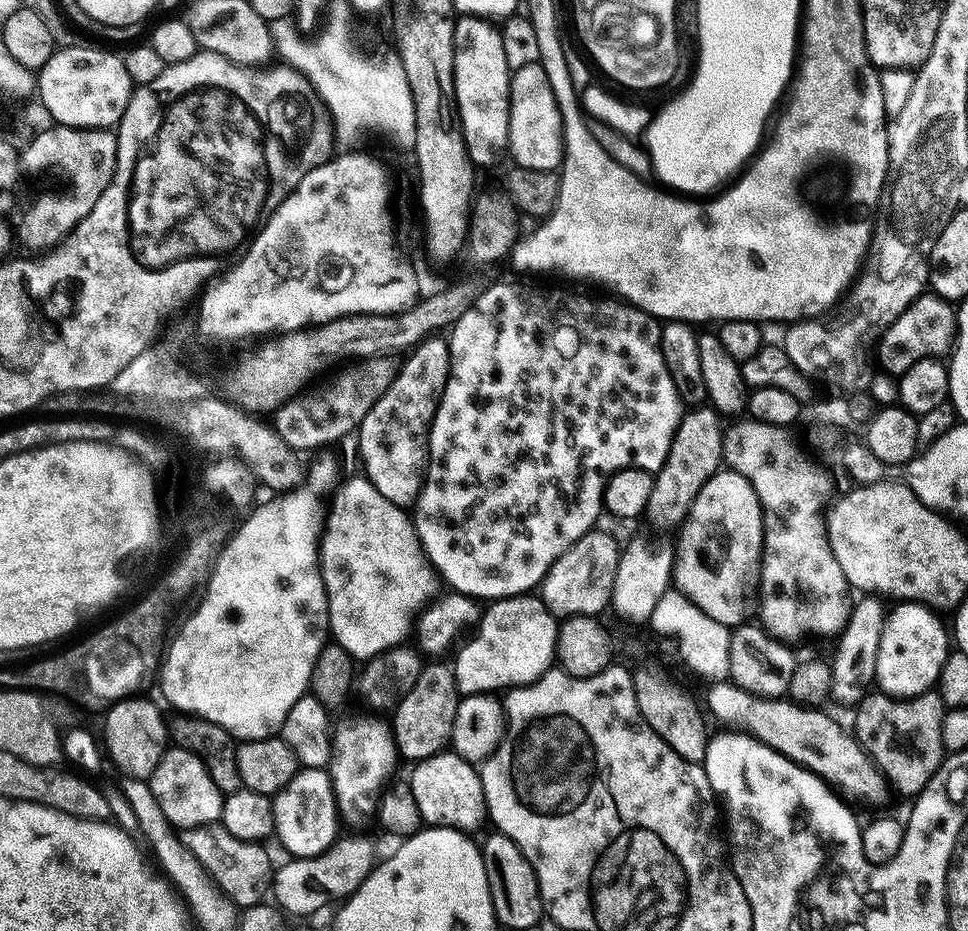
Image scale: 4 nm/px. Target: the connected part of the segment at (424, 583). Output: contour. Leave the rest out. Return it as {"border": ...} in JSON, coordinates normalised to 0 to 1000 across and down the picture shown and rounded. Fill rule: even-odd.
{"border":[[[369,509],[365,516],[357,518],[358,516],[352,521],[351,527],[346,532],[346,535],[348,534],[347,538],[344,539],[343,544],[341,541],[342,550],[337,556],[337,566],[333,573],[330,591],[331,620],[335,623],[335,633],[339,639],[339,673],[342,686],[355,695],[361,704],[369,710],[379,711],[384,706],[392,705],[394,700],[398,700],[400,696],[408,696],[420,689],[417,686],[420,685],[421,678],[425,675],[427,678],[434,660],[456,639],[457,634],[455,634],[455,629],[457,632],[457,623],[450,610],[447,609],[445,603],[442,602],[442,597],[438,594],[437,586],[434,585],[427,555],[423,551],[420,554],[417,551],[420,549],[414,542],[403,539],[403,535],[395,535],[395,531],[390,531],[390,526],[380,517],[379,511]]]}

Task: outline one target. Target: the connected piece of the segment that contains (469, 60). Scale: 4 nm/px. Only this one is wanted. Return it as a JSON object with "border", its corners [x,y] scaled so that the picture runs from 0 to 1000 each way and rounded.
{"border":[[[479,15],[472,20],[471,35],[469,37],[469,92],[471,93],[471,118],[475,136],[479,143],[479,156],[483,158],[483,169],[489,174],[489,177],[508,176],[517,168],[517,162],[520,164],[525,158],[525,88],[527,85],[527,72],[525,73],[525,56],[521,53],[521,39],[511,30],[507,20]]]}

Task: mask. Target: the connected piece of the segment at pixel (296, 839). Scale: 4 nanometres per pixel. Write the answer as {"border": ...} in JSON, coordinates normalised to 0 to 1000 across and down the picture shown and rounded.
{"border":[[[311,824],[291,850],[281,859],[283,898],[302,922],[332,919],[349,901],[347,885],[347,854],[343,847],[342,832],[334,825]]]}

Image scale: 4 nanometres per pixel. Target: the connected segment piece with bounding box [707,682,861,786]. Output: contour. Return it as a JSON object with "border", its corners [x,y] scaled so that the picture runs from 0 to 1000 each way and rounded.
{"border":[[[755,733],[740,735],[732,741],[731,760],[733,769],[736,764],[737,771],[748,777],[745,779],[761,780],[800,807],[807,808],[813,816],[835,825],[856,844],[862,841],[857,829],[878,821],[876,816],[880,816],[880,810],[876,810],[876,803],[889,803],[882,801],[882,797],[878,797],[878,788],[868,783],[846,759],[827,758],[814,750],[780,748]]]}

